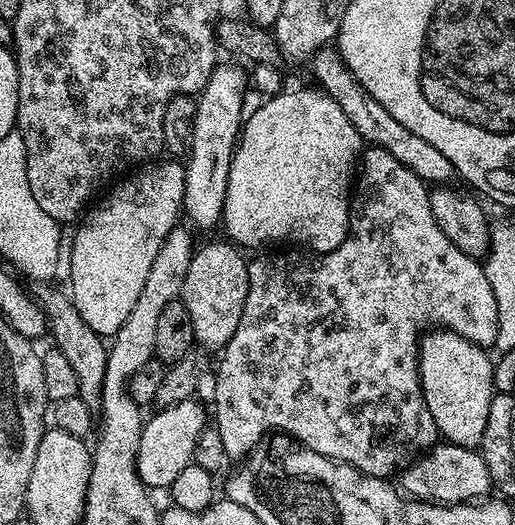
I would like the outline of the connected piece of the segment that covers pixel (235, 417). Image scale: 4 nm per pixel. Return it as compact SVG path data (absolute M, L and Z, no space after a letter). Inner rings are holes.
M374 146L368 149L361 156L361 175L357 180L357 199L353 204L351 231L335 249L322 254L307 254L307 257L286 256L279 252L276 256L259 256L248 263L249 294L245 298L245 310L241 314L237 334L233 334L227 347L222 349L219 373L215 376L213 424L219 429L221 442L225 442L228 461L242 461L251 455L259 441L268 433L278 430L331 460L352 464L366 476L394 477L394 472L395 475L402 473L403 469L414 464L424 452L434 448L440 439L439 427L433 420L433 414L429 412L429 406L423 397L423 384L419 381L419 345L424 333L432 326L438 326L448 332L456 332L461 338L478 344L480 348L490 349L495 343L499 333L499 310L486 267L476 257L453 246L445 230L437 224L437 218L433 218L431 193L421 177L397 162L397 158L389 154L389 150Z

